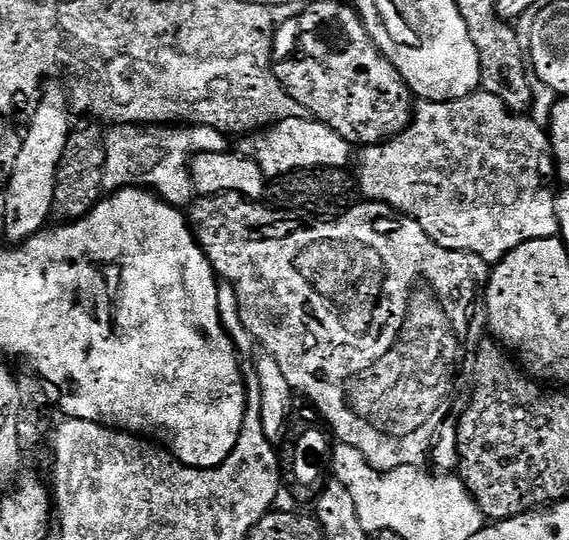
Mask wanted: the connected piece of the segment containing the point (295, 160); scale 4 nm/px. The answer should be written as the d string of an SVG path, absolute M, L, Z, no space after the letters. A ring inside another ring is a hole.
M309 117L286 118L275 121L269 128L263 128L241 139L241 153L250 161L259 166L267 179L285 179L299 172L307 170L341 170L351 165L351 143L346 142L332 128L328 128L323 122L311 120Z

